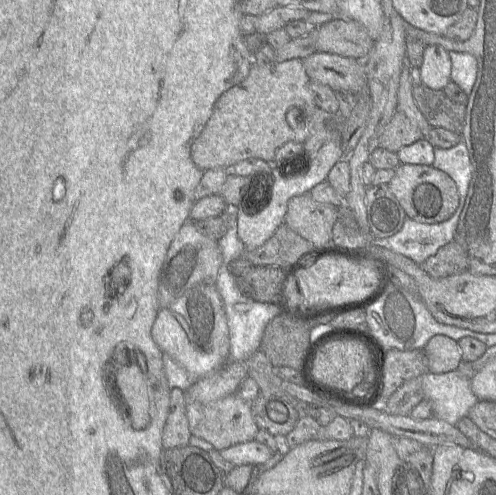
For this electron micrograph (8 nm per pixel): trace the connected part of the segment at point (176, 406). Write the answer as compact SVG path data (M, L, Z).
M172 388L170 390L169 412L162 432L163 449L189 445L191 432L185 406L185 392L179 388Z

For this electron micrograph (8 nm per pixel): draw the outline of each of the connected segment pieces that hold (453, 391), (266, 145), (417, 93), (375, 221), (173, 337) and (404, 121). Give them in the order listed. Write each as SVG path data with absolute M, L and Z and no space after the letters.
M476 360L473 362L462 361L457 370L447 373L426 372L422 375L423 400L430 402L432 417L456 426L461 418L467 416L470 408L479 400L470 387L470 379L475 375L471 368L473 363L476 363Z
M301 59L268 64L254 63L248 76L224 92L213 113L191 147L191 159L203 172L213 168L231 168L237 162L257 158L274 162L276 151L289 141L303 143L317 124L317 110Z
M424 85L412 88L418 110L432 128L444 128L461 134L466 115L466 104L450 100L444 90L432 90Z
M387 185L367 187L365 202L374 239L388 238L400 231L407 216Z
M198 284L168 308L159 309L151 336L162 353L168 354L193 378L199 379L219 370L229 361L230 343L223 301L216 286Z
M396 111L379 138L379 147L397 153L402 147L422 138L422 132L417 124L404 113Z

